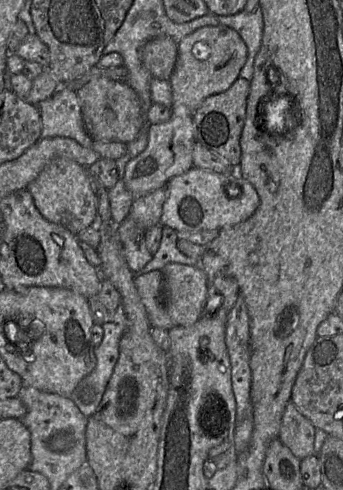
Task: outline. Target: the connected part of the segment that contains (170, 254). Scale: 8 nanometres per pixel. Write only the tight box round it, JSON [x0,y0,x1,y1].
[134,226,200,278]

